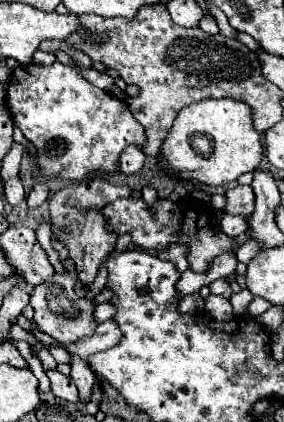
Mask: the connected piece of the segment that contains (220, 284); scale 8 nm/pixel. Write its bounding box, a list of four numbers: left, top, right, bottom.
[209,280,231,298]

